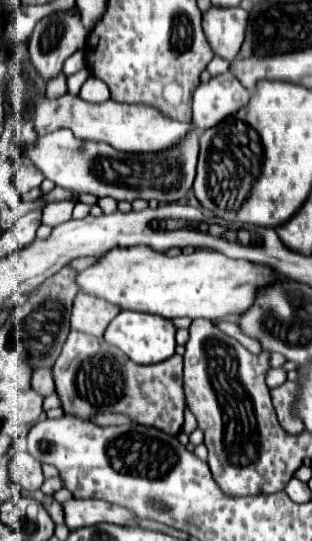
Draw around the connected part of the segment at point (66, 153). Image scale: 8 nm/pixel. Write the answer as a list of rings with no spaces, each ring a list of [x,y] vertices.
[[[60,129],[36,137],[32,145],[24,145],[22,155],[30,159],[46,179],[70,191],[92,193],[96,197],[110,195],[116,201],[158,199],[160,203],[174,203],[180,201],[194,183],[198,131],[192,129],[190,139],[186,139],[186,147],[178,147],[178,151],[170,151],[170,155],[130,155],[114,151],[114,147],[106,143],[76,139],[72,131]]]

